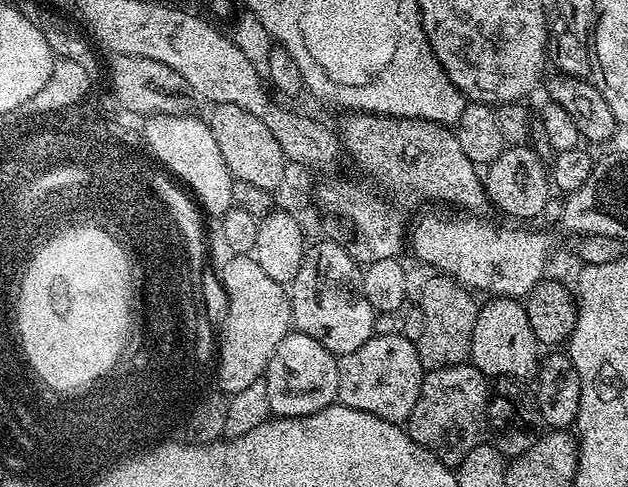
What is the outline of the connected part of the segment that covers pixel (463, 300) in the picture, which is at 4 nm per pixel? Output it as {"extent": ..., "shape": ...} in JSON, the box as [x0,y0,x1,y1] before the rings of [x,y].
{"extent":[416,272,480,372],"shape":[[[441,272],[431,274],[431,278],[422,286],[420,305],[424,312],[424,332],[421,333],[421,337],[416,343],[420,364],[423,371],[426,372],[449,366],[460,366],[469,359],[472,348],[472,328],[476,328],[476,316],[480,305],[479,299],[474,299],[475,295],[450,274]]]}

